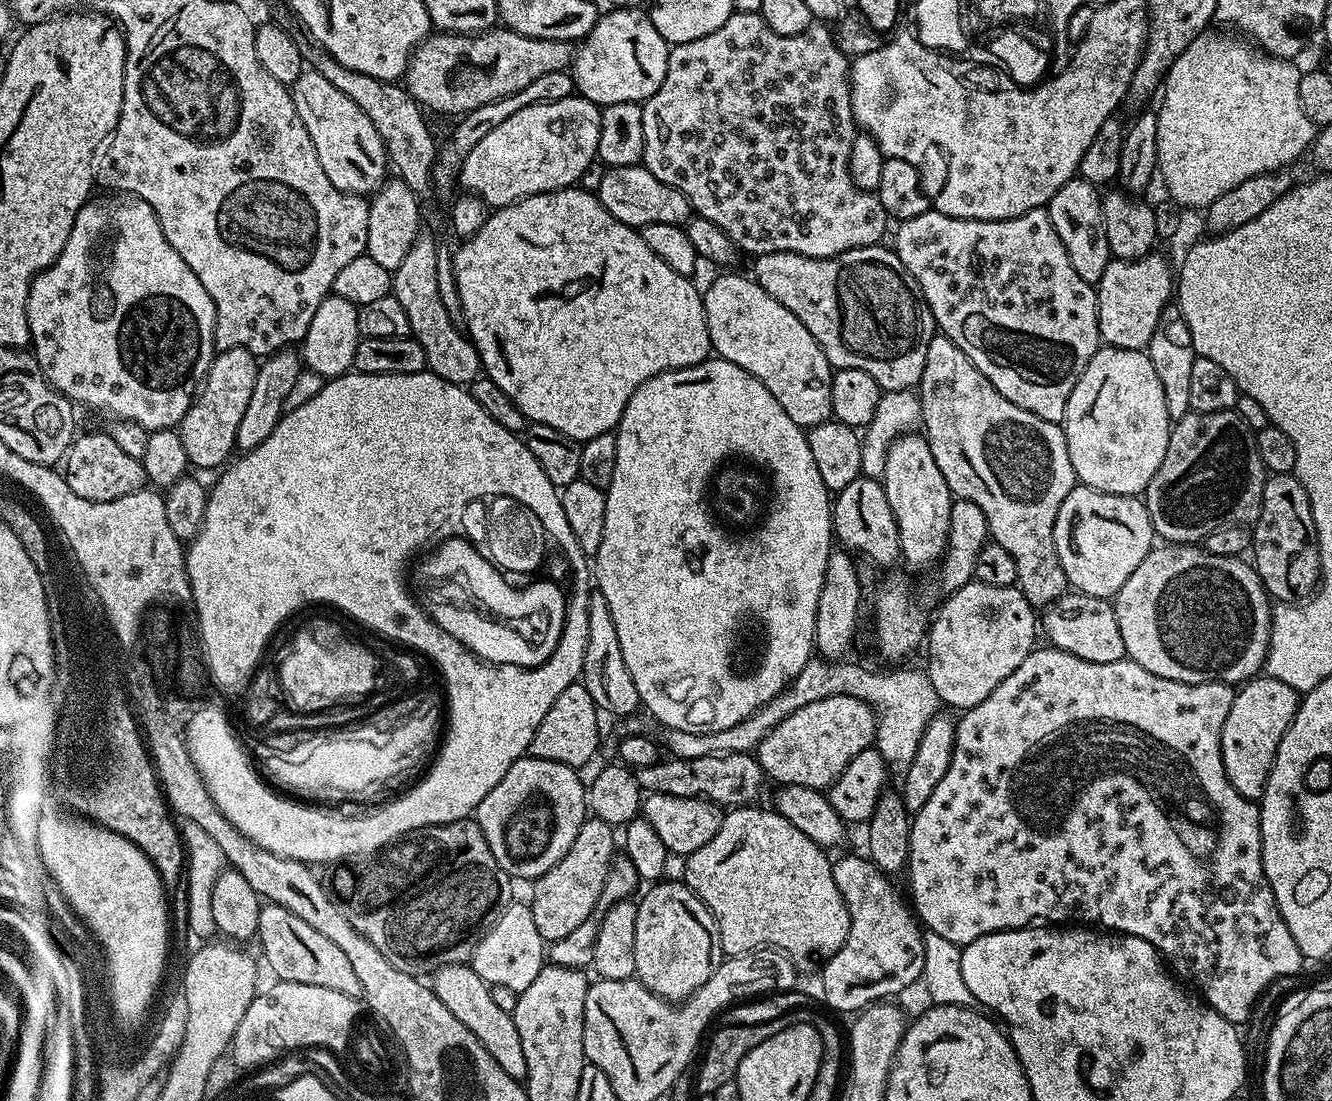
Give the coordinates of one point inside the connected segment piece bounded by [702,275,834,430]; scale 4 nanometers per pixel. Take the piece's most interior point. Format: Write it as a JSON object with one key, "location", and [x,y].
{"location":[747,327]}

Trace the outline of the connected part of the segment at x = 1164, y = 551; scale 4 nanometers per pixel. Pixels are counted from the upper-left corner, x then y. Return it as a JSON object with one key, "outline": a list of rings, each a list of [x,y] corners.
{"outline":[[[1168,542],[1153,547],[1116,592],[1114,607],[1125,657],[1150,670],[1150,674],[1158,674],[1158,678],[1187,684],[1222,682],[1240,686],[1253,679],[1268,659],[1273,605],[1255,567],[1239,556],[1210,554],[1196,544]]]}

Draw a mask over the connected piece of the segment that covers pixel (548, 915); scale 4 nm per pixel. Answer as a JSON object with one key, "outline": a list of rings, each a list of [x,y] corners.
{"outline":[[[595,818],[585,819],[578,830],[578,838],[574,838],[574,846],[566,850],[559,860],[546,874],[536,877],[532,888],[530,907],[534,914],[534,926],[538,926],[538,934],[542,934],[545,942],[565,940],[578,926],[593,919],[592,911],[600,904],[600,895],[606,886],[606,876],[610,874],[613,860],[618,856],[618,836],[613,825]]]}

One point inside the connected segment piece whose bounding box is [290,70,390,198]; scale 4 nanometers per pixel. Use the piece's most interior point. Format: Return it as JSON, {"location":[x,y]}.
{"location":[353,154]}

